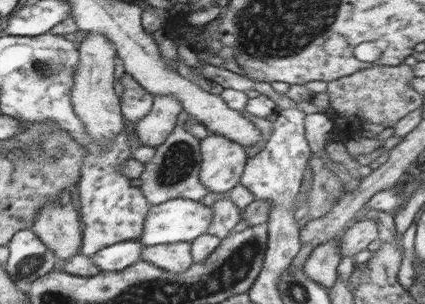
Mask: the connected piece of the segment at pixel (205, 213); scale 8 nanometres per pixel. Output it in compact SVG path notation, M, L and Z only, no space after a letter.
M172 198L158 205L151 205L147 211L147 220L143 223L143 233L139 242L145 247L167 245L175 242L193 242L201 236L213 219L211 206L206 206L199 201L187 198Z

